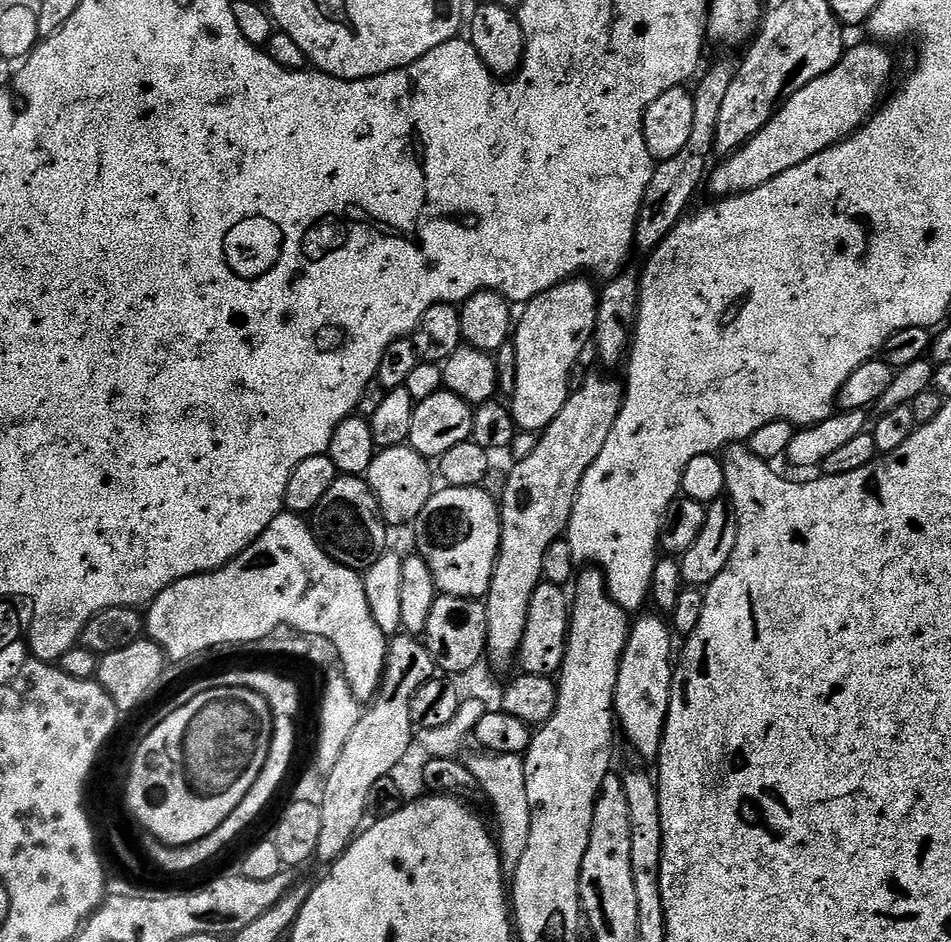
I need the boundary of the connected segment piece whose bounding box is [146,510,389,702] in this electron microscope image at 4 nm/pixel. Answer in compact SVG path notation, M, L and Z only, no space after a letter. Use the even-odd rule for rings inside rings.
M281 511L274 522L262 530L258 539L231 562L214 572L204 572L200 576L174 582L146 608L147 639L153 640L172 662L185 662L191 656L200 656L219 644L255 645L262 638L283 629L280 628L283 624L288 627L285 629L327 642L331 651L333 648L340 655L344 663L342 675L357 700L368 702L376 695L384 676L389 637L380 629L370 610L364 576L330 558L324 545L312 533L311 523L303 515Z

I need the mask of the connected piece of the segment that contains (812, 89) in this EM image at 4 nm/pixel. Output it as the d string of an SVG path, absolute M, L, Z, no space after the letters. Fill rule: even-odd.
M880 42L867 43L853 48L851 45L834 70L802 86L802 90L776 109L758 134L751 136L738 151L727 153L707 177L706 188L713 192L711 195L723 198L754 190L863 128L881 99L880 92L887 93L892 80L892 56L884 49L887 47Z

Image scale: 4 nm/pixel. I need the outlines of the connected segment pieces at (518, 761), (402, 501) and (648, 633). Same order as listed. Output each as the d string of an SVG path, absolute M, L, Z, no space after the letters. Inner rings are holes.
M477 752L465 759L465 766L476 778L483 797L487 797L496 820L496 837L499 858L502 862L503 874L511 878L517 872L523 851L530 840L532 815L530 800L527 797L525 768L523 759L516 755L498 755L496 753Z
M407 446L399 448L381 448L376 457L370 462L366 479L370 490L378 498L378 506L382 510L384 520L389 529L396 530L403 524L415 525L418 514L422 514L422 506L430 502L434 491L434 468L430 465L429 457L418 454Z
M640 614L631 621L628 641L620 659L614 716L628 744L644 760L655 761L660 755L664 727L668 721L670 690L674 671L674 633L663 615Z

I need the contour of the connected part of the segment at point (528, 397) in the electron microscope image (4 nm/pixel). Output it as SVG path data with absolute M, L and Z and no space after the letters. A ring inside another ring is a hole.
M573 278L538 294L527 304L523 305L521 314L514 324L514 343L518 350L518 378L514 390L510 393L510 407L512 417L517 429L521 433L536 432L543 433L545 428L554 422L558 410L569 398L568 379L571 376L572 367L581 363L580 355L584 347L593 343L596 334L596 315L598 314L597 285L592 285L588 278Z

